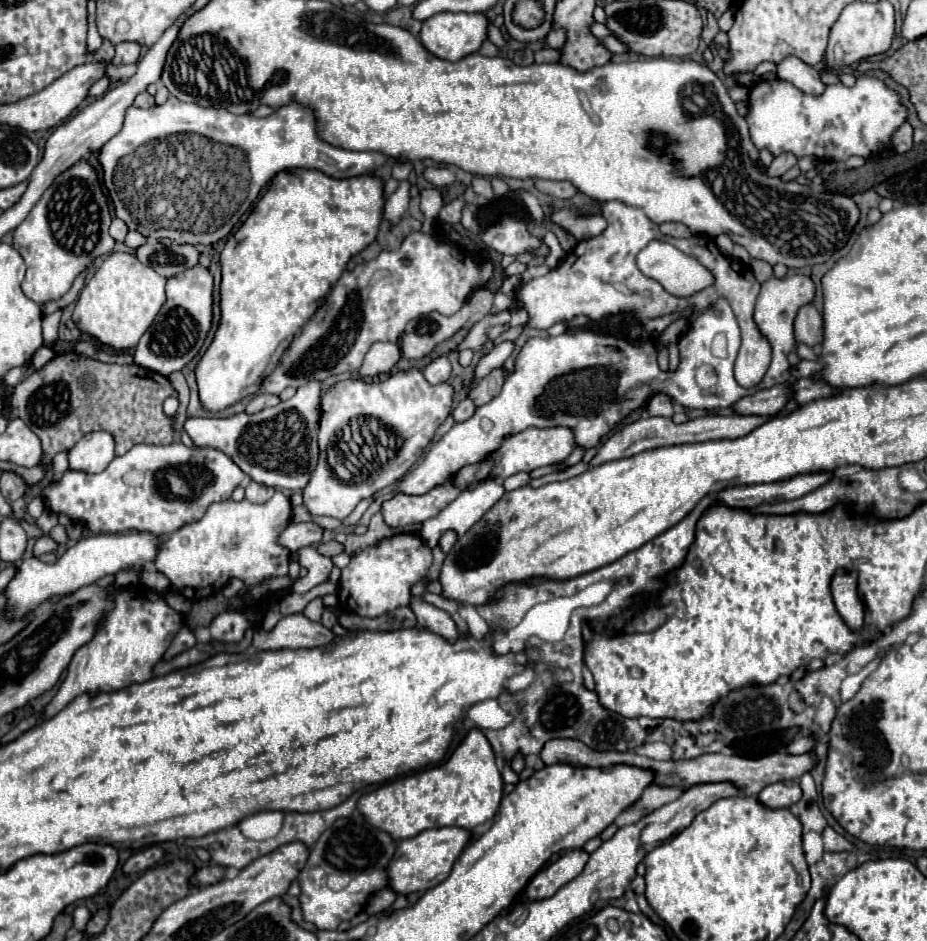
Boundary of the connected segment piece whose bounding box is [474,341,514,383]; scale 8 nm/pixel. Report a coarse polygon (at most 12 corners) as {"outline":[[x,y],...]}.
{"outline":[[504,341],[484,353],[474,367],[474,383],[500,369],[514,343]]}

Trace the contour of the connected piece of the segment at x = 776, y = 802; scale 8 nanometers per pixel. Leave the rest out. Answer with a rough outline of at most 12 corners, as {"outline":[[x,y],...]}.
{"outline":[[798,781],[772,783],[758,795],[768,809],[790,807],[802,797]]}

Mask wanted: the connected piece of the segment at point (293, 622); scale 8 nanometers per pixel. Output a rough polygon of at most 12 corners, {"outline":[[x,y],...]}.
{"outline":[[304,613],[256,629],[254,649],[322,647],[334,633]]}

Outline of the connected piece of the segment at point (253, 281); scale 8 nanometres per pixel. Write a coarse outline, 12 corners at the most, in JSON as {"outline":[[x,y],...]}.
{"outline":[[282,171],[220,253],[196,365],[218,413],[258,391],[376,239],[384,183]]}

